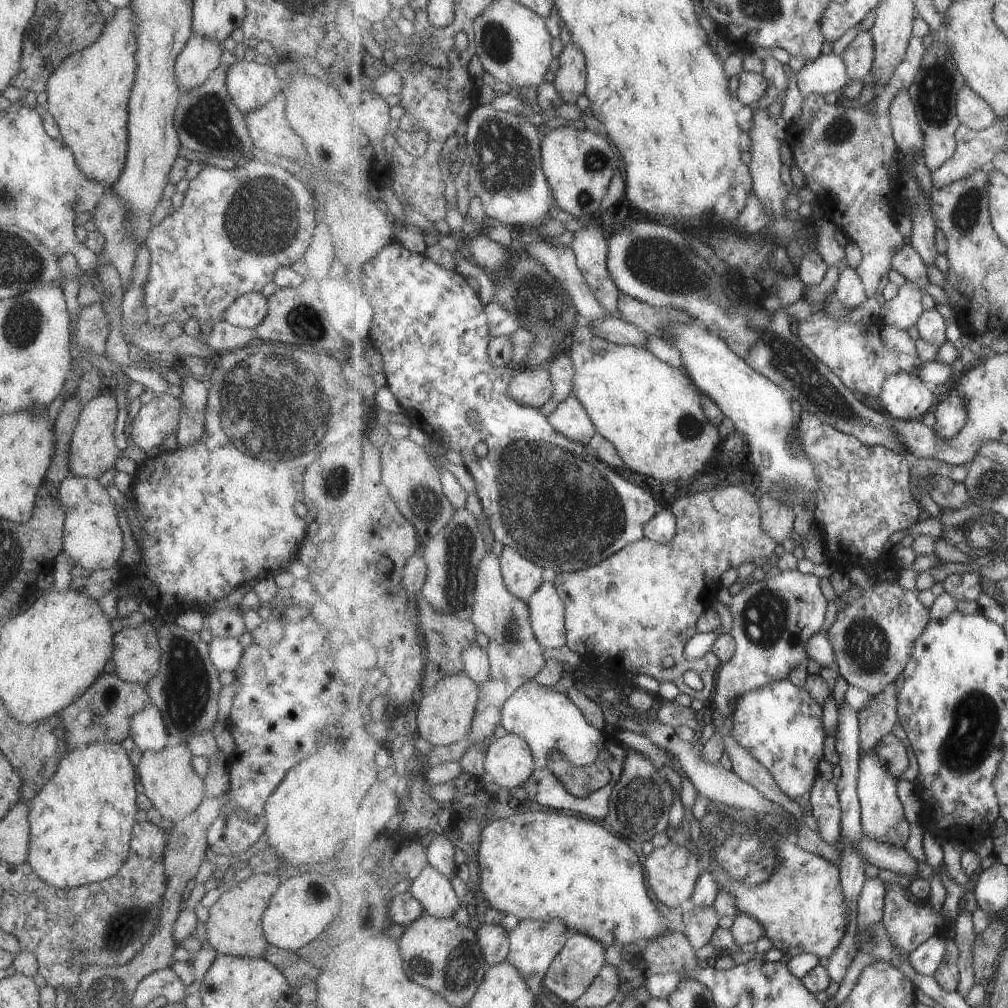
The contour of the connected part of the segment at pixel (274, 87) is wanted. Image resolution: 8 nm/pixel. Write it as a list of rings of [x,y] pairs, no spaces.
[[[240,60],[234,62],[227,67],[226,88],[229,92],[231,101],[235,104],[235,108],[241,112],[241,115],[249,110],[261,108],[266,104],[278,91],[280,91],[281,83],[277,80],[273,66],[259,65],[253,61]]]

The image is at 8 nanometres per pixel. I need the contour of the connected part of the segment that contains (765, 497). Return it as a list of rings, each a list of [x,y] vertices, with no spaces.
[[[769,492],[763,493],[759,499],[762,504],[763,530],[781,545],[781,542],[790,539],[795,531],[798,509],[791,504],[776,504],[771,500]]]

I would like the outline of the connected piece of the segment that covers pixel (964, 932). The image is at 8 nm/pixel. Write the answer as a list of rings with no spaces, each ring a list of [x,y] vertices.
[[[961,910],[957,916],[955,941],[960,948],[960,973],[961,980],[957,992],[966,996],[970,988],[976,984],[976,970],[974,967],[974,946],[978,933],[973,928],[973,914]]]

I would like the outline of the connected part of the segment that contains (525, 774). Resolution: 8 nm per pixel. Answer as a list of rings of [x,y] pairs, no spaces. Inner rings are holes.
[[[511,733],[493,741],[486,754],[485,766],[488,778],[510,789],[525,786],[536,767],[527,740]]]

